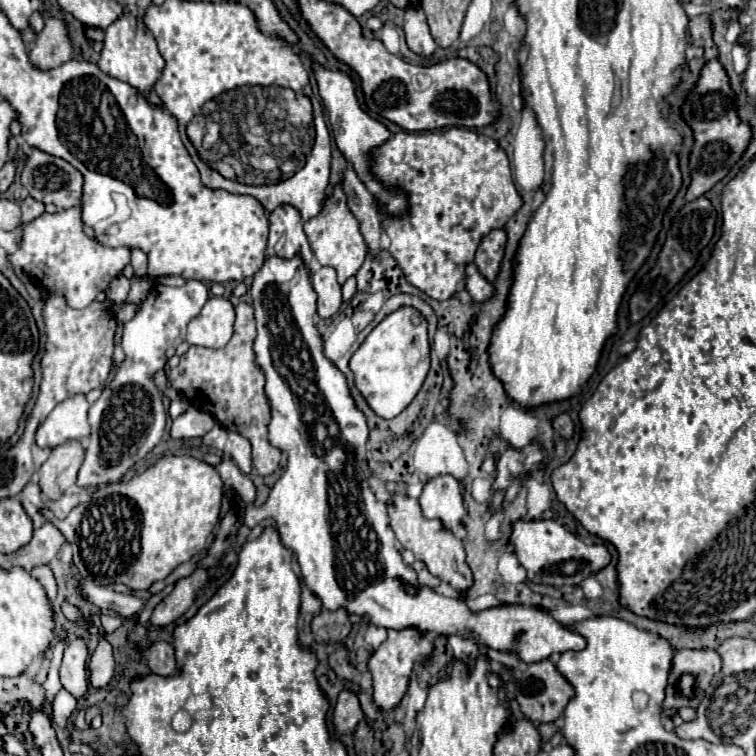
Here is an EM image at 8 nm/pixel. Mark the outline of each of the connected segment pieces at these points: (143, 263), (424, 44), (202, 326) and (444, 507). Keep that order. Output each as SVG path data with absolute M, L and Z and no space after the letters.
M134 249L134 251L132 251L132 267L134 267L134 273L136 273L138 277L144 277L144 275L146 275L148 259L146 259L146 255L144 255L140 249Z
M408 7L404 15L404 33L408 47L418 55L432 55L436 51L436 41L430 35L426 15L420 7Z
M210 297L200 315L188 323L186 341L212 349L224 347L232 337L232 323L234 305L224 297Z
M438 475L436 479L430 479L418 501L422 515L426 519L442 521L444 529L460 525L466 515L460 481L452 479L452 475Z

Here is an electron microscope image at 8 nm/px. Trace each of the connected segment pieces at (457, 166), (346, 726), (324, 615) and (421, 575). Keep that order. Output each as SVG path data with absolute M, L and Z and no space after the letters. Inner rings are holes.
M446 127L426 133L398 131L388 141L374 147L370 151L370 159L372 177L388 189L404 191L408 199L408 211L400 217L380 211L383 228L391 240L389 253L398 261L408 283L432 299L450 299L454 293L464 289L464 269L474 261L474 253L484 235L488 235L492 229L502 229L522 207L522 197L520 193L516 195L510 161L504 149L494 139L477 130Z
M342 689L338 703L334 707L334 725L338 733L354 733L358 721L362 719L362 709L358 695L352 689Z
M342 607L336 611L322 609L312 621L312 633L318 643L344 641L346 635L350 633L350 627L352 627L352 623L350 623L348 611Z
M416 561L414 565L412 565L412 569L416 571L416 575L418 575L418 581L424 585L424 587L430 587L430 589L436 589L438 585L440 585L440 579L438 577L434 577L426 567L424 567L424 563L422 561Z

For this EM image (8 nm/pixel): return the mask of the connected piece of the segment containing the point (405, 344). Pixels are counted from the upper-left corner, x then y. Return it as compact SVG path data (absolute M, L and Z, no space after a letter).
M400 307L392 311L370 331L370 335L352 355L350 369L354 371L356 387L376 415L392 419L402 413L420 391L430 369L428 321L424 315L414 307Z

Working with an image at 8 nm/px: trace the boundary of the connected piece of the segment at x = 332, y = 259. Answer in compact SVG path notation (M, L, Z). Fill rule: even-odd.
M338 183L334 187L332 195L324 201L320 213L316 217L304 221L304 231L306 231L306 237L310 241L310 247L312 247L316 261L320 265L334 267L340 283L344 283L348 277L356 275L356 271L360 269L360 265L367 256L368 249L362 233L360 233L358 221L354 219L354 215L350 213L350 209L346 205L346 193L342 189L342 183Z

